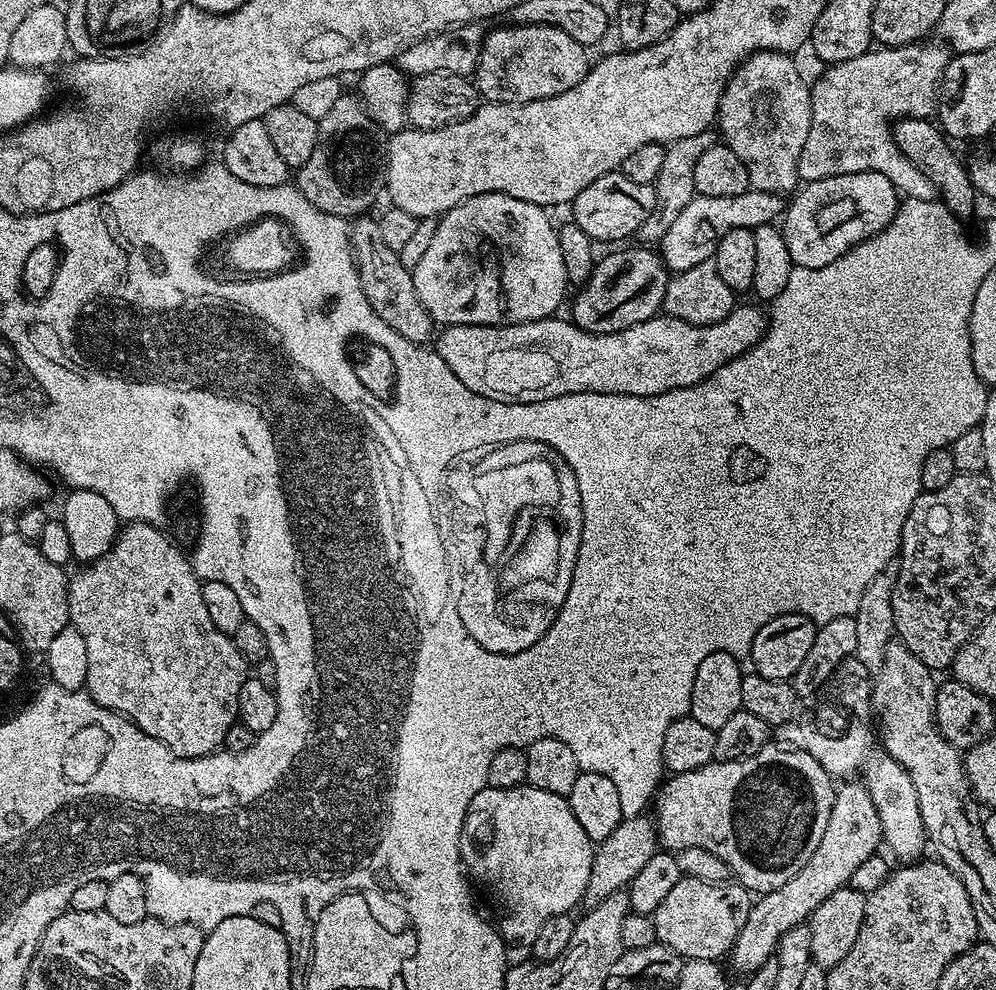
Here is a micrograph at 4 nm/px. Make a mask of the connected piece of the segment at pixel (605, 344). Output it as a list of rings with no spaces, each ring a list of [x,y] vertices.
[[[755,303],[733,308],[732,313],[717,324],[691,324],[667,314],[657,314],[646,322],[638,322],[614,334],[594,334],[582,330],[571,319],[549,318],[506,325],[454,325],[439,329],[434,350],[454,370],[462,386],[470,386],[474,394],[501,400],[507,404],[542,402],[546,398],[575,392],[601,392],[627,396],[653,396],[686,386],[694,386],[712,376],[726,362],[750,350],[768,331],[765,309]]]

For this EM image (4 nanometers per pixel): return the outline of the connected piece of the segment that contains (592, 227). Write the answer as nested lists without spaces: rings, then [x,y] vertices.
[[[619,170],[607,172],[602,178],[594,178],[582,194],[578,194],[570,205],[571,223],[580,227],[593,242],[600,240],[624,240],[635,237],[636,232],[650,218],[650,210],[656,205],[656,189],[651,184],[630,182]]]

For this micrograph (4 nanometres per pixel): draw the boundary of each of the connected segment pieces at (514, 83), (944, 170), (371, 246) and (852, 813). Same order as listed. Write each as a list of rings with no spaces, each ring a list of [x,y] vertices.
[[[513,24],[496,28],[484,38],[484,45],[476,63],[474,83],[481,97],[490,104],[525,104],[562,94],[582,78],[590,67],[589,49],[574,42],[570,34],[554,26],[541,24]]]
[[[906,116],[902,120],[897,120],[892,125],[892,137],[902,154],[934,182],[939,199],[958,218],[965,218],[976,208],[978,193],[972,184],[972,179],[968,173],[968,164],[960,161],[960,156],[951,148],[949,137],[940,131],[939,127],[931,119],[922,116]]]
[[[368,214],[355,217],[348,229],[352,257],[362,282],[362,294],[366,294],[366,302],[370,302],[374,314],[378,314],[390,330],[398,330],[398,334],[410,342],[427,345],[434,336],[434,321],[426,306],[422,306],[418,290],[414,290],[412,269],[402,266],[400,253],[390,250],[382,239],[379,219],[372,217],[371,220],[370,217]]]
[[[844,782],[841,784],[844,785],[841,788],[839,785],[835,789],[832,798],[830,822],[826,822],[826,831],[822,833],[822,842],[818,842],[818,850],[814,850],[814,854],[810,854],[810,862],[806,862],[806,866],[802,866],[802,870],[798,874],[794,874],[794,878],[790,878],[790,882],[786,882],[786,886],[782,886],[773,892],[763,893],[753,903],[750,914],[746,918],[746,926],[742,926],[738,938],[733,942],[730,949],[730,961],[732,960],[734,971],[751,974],[758,970],[758,966],[762,966],[762,962],[773,959],[776,944],[782,938],[782,934],[794,926],[805,923],[812,911],[826,897],[834,894],[834,890],[845,887],[851,881],[854,870],[858,870],[861,862],[866,862],[866,858],[877,855],[882,839],[878,811],[875,809],[874,802],[871,801],[870,794],[860,782]]]

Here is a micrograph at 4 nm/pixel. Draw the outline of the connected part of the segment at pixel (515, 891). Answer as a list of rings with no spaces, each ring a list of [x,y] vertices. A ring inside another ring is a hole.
[[[531,786],[482,789],[474,794],[474,802],[470,802],[462,822],[461,861],[467,875],[477,876],[504,907],[505,916],[498,923],[498,931],[509,945],[530,946],[547,920],[569,915],[571,908],[581,903],[586,882],[590,880],[593,855],[594,842],[578,826],[578,818],[574,818],[567,799]]]

